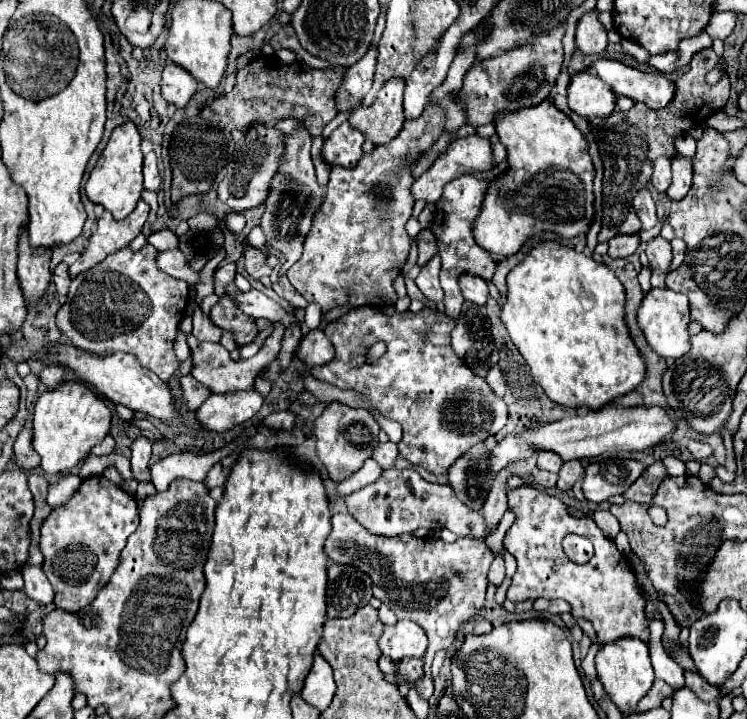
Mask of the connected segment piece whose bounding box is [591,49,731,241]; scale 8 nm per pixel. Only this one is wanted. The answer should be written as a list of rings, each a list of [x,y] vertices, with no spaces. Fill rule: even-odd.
[[[703,49],[693,55],[691,67],[685,75],[681,75],[675,81],[675,97],[665,109],[659,109],[657,113],[649,113],[647,105],[635,103],[627,113],[619,111],[605,119],[599,119],[595,125],[591,125],[593,137],[597,141],[601,161],[605,167],[603,173],[603,227],[599,233],[599,241],[609,241],[615,235],[621,233],[637,233],[641,229],[639,217],[635,213],[635,207],[631,205],[631,199],[639,189],[643,189],[651,181],[653,173],[653,161],[657,157],[669,157],[673,159],[677,155],[675,141],[679,135],[689,133],[695,127],[701,127],[707,117],[721,111],[729,99],[731,81],[725,73],[725,59],[717,57],[713,49]],[[715,65],[723,65],[723,75],[715,85],[705,83],[705,75],[715,69]]]

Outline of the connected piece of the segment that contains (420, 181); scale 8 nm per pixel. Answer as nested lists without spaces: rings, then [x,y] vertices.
[[[469,135],[469,137],[463,137],[463,139],[455,139],[447,151],[435,159],[435,163],[421,175],[415,179],[415,183],[411,185],[411,195],[413,199],[423,199],[425,203],[435,203],[439,201],[445,185],[465,173],[475,173],[475,171],[487,171],[491,169],[491,143],[489,139],[483,139],[483,137],[477,137],[477,135]]]

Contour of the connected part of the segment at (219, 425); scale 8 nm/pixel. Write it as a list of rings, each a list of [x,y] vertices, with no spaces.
[[[253,389],[245,393],[211,395],[197,411],[197,423],[209,433],[225,433],[249,421],[261,409],[263,397]]]

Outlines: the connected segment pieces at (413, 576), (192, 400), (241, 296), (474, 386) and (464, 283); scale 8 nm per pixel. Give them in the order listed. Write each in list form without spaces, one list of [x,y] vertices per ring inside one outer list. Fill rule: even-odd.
[[[333,515],[333,531],[325,541],[325,553],[333,563],[355,565],[373,579],[373,595],[391,605],[397,619],[411,619],[427,633],[429,647],[425,653],[425,673],[415,689],[421,699],[433,695],[431,661],[439,649],[447,649],[457,629],[469,621],[485,603],[487,571],[493,553],[483,539],[463,537],[455,543],[441,539],[417,539],[415,535],[379,537],[369,533],[351,515]]]
[[[191,375],[179,377],[179,389],[181,389],[181,397],[185,401],[185,407],[189,411],[195,411],[211,395],[211,391],[205,385],[201,385],[199,381],[195,381]]]
[[[229,283],[225,295],[227,293],[235,293],[235,305],[239,305],[239,309],[243,309],[243,313],[247,313],[255,319],[263,317],[263,319],[269,319],[273,323],[279,321],[285,327],[289,327],[291,323],[297,323],[297,319],[291,313],[287,313],[281,305],[277,305],[273,299],[269,299],[265,293],[261,293],[257,289],[251,289],[245,293],[235,283]]]
[[[371,307],[353,309],[325,327],[325,335],[335,347],[335,357],[325,365],[313,367],[311,375],[367,397],[377,411],[403,427],[401,457],[433,475],[445,475],[457,457],[471,445],[499,433],[507,421],[505,401],[497,399],[487,381],[473,375],[453,353],[449,337],[453,327],[455,321],[451,317],[427,307],[419,313],[403,311],[391,317]],[[375,341],[385,341],[387,353],[367,363],[367,349]],[[471,413],[475,413],[475,423],[465,423],[463,419],[473,417]]]
[[[463,273],[463,275],[459,275],[459,287],[461,287],[461,293],[463,293],[465,301],[477,303],[477,305],[485,305],[487,297],[489,297],[485,279],[469,275],[469,273]]]

